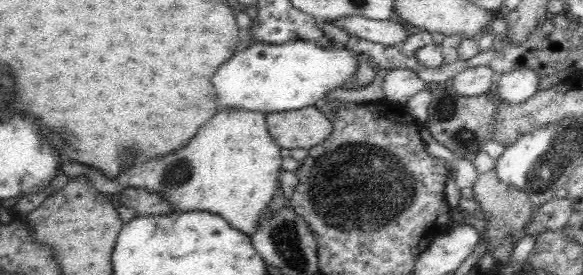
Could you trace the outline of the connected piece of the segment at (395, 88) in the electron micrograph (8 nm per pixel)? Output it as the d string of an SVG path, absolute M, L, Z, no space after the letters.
M390 70L384 75L385 99L392 104L404 106L414 95L424 91L425 86L411 70Z

